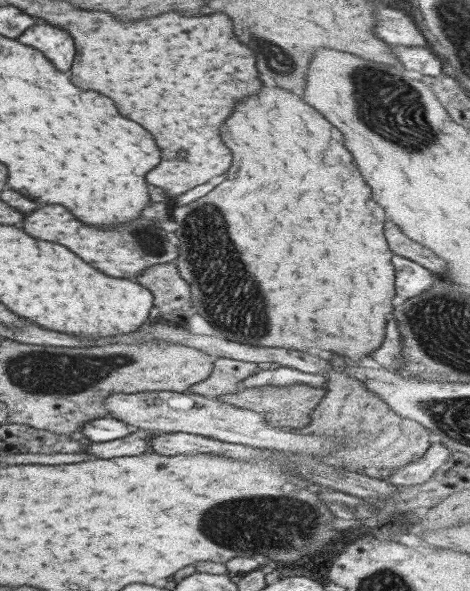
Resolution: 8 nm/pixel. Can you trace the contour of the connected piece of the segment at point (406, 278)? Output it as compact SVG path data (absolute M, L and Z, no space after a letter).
M393 255L391 261L394 267L395 293L404 299L424 293L437 279L428 269L399 255Z

